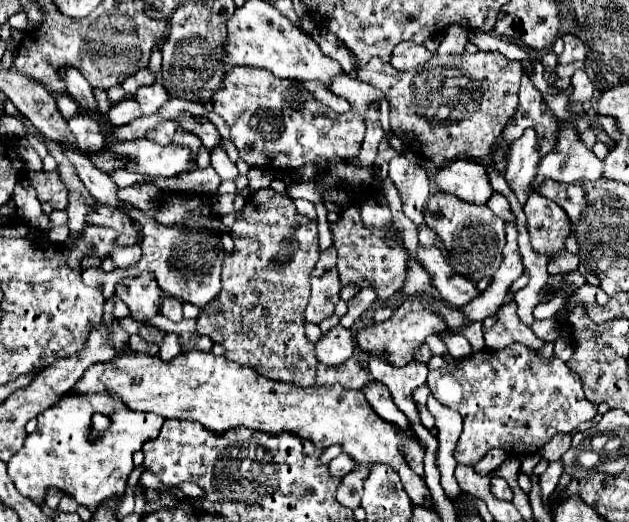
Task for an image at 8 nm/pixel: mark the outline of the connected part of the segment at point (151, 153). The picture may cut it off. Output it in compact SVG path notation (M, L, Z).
M146 138L112 142L110 144L116 154L128 154L128 158L136 158L136 174L142 176L178 176L180 172L190 170L188 166L188 150L176 144L156 146Z

